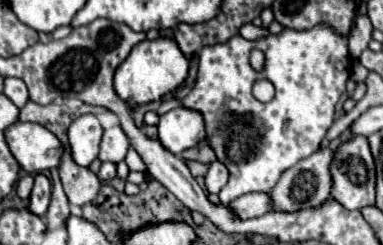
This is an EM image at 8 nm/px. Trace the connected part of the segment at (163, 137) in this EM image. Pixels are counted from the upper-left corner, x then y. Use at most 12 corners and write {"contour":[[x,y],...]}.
{"contour":[[178,106],[158,122],[158,142],[182,154],[206,138],[202,114]]}

